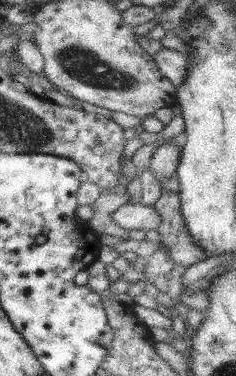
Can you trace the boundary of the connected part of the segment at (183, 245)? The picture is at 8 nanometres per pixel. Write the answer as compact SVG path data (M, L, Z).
M164 192L155 202L154 209L162 218L157 228L161 237L159 247L184 268L210 257L210 252L196 246L191 233L185 232L186 220L180 209L180 198L173 192Z

